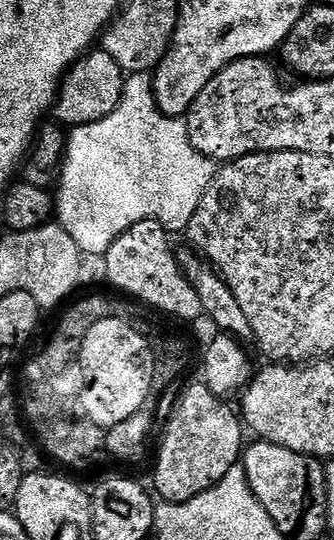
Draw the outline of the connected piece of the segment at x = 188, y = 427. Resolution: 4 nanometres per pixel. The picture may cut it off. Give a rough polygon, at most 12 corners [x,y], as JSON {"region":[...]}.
{"region":[[203,383],[180,397],[155,496],[189,501],[238,464],[245,426]]}

